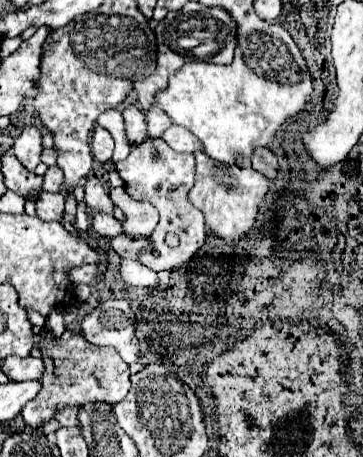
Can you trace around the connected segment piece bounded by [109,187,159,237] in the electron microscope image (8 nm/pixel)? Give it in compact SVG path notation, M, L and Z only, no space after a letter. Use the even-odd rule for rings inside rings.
M115 187L109 191L111 201L125 213L123 231L127 235L151 235L157 225L157 209L147 201L135 201L127 195L124 187Z

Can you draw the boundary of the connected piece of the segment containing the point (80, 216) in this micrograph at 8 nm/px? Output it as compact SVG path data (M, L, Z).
M81 203L77 207L77 219L75 219L75 227L81 231L81 233L87 233L91 227L89 227L89 219L87 219L87 207Z

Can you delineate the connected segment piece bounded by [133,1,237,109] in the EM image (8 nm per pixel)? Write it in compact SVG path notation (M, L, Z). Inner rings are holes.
M189 1L179 11L167 13L165 19L157 23L155 37L157 37L155 73L143 81L133 83L137 101L143 109L149 109L153 105L153 95L157 93L157 89L165 89L169 73L175 73L177 69L181 69L183 63L193 59L207 59L211 63L229 63L233 59L233 49L237 45L235 25L233 25L233 19L225 13L225 9L205 7L205 5L199 5L199 1Z

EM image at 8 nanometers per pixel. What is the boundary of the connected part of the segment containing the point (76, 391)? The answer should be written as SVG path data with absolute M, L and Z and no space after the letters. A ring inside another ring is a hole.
M65 331L59 339L45 339L39 351L45 363L45 371L39 379L41 391L21 409L21 417L29 427L39 427L41 421L51 419L57 405L81 407L83 403L93 401L105 401L109 405L115 405L127 395L131 387L129 367L125 361L121 361L117 349L89 345L79 333Z

